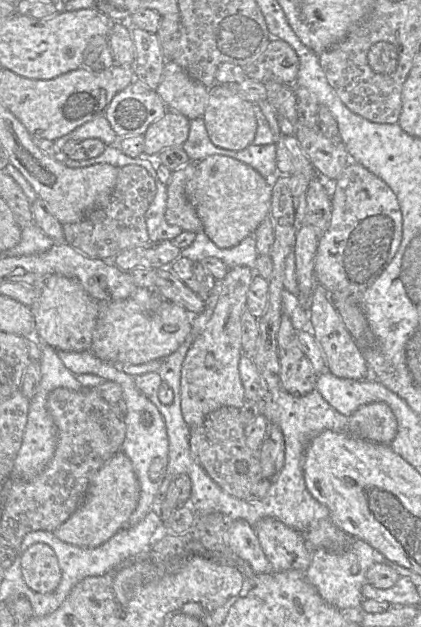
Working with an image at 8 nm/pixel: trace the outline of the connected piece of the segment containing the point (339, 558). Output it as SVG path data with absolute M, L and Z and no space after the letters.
M352 539L352 545L350 545L347 550L340 553L333 553L324 549L317 549L313 551L311 565L306 570L306 578L316 588L323 600L328 604L339 609L361 609L361 602L364 600L362 589L364 585L368 584L368 570L375 564L387 565L388 563L393 566L404 567L387 559L383 554L364 540Z

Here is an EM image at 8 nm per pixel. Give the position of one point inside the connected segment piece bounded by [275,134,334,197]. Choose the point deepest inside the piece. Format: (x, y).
(290, 159)

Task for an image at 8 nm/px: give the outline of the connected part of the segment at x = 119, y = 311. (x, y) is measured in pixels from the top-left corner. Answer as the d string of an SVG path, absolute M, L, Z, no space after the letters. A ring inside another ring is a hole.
M140 288L129 298L111 303L99 317L92 334L91 353L114 365L143 364L164 359L184 342L193 315L181 305Z

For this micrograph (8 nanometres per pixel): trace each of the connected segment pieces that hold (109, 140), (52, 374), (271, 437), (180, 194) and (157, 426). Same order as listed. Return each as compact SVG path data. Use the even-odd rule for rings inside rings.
M100 115L79 126L69 134L55 140L56 152L59 152L60 155L60 149L62 149L65 143L70 139L82 141L91 138L101 140L106 146L117 144L120 139L120 137L112 129L106 117L104 115Z
M40 342L39 347L42 354L40 362L43 391L50 393L57 388L72 390L84 388L77 381L76 375L65 367L54 347L43 342Z
M269 425L266 436L258 449L260 453L262 479L270 479L273 483L273 478L275 478L275 476L283 466L285 455L284 436L277 425Z
M195 164L187 165L173 171L167 188L167 209L165 219L170 225L180 226L183 230L199 232L203 231L202 222L185 195L185 186L194 173Z
M126 408L126 437L122 443L120 452L123 452L131 460L140 488L137 506L131 514L126 527L132 527L133 525L137 524L152 509L152 504L156 493L156 484L162 474L164 475L164 468L166 468L168 465L169 439L165 421L157 408L144 408L143 415L135 413L134 410L127 410ZM144 413L150 413L150 415L153 417L152 424L145 425L143 416ZM156 459L161 460L162 469L160 473L154 473L151 476L151 463Z

